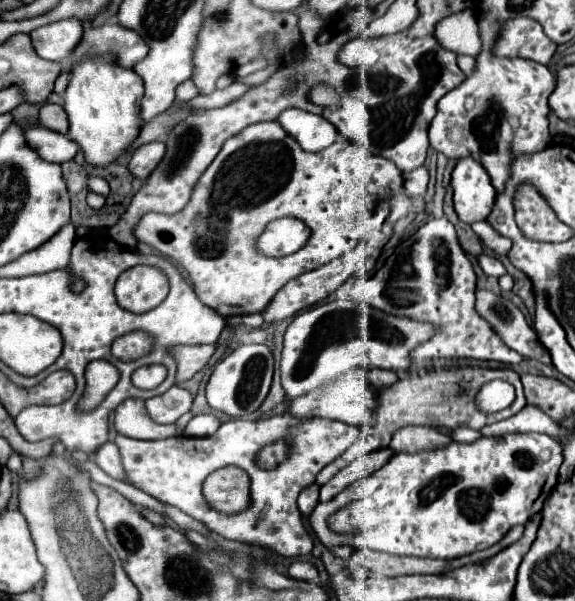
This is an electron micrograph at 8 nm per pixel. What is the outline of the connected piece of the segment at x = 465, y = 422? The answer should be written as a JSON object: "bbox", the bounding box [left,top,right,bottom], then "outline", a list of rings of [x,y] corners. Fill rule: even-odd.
{"bbox":[368,366,526,450],"outline":[[[482,366],[426,368],[422,374],[414,372],[410,376],[410,380],[398,380],[394,386],[382,388],[378,392],[378,406],[374,412],[376,424],[372,428],[368,442],[372,444],[372,450],[386,448],[390,444],[392,434],[404,426],[438,426],[448,432],[452,432],[460,426],[480,430],[488,424],[494,424],[498,420],[518,414],[524,406],[526,406],[526,396],[522,392],[522,382],[520,382],[520,376],[512,368],[482,368]],[[496,378],[508,380],[516,388],[516,400],[514,400],[514,404],[510,404],[508,408],[504,408],[496,414],[484,414],[476,406],[476,394],[486,382],[496,380]]]}

